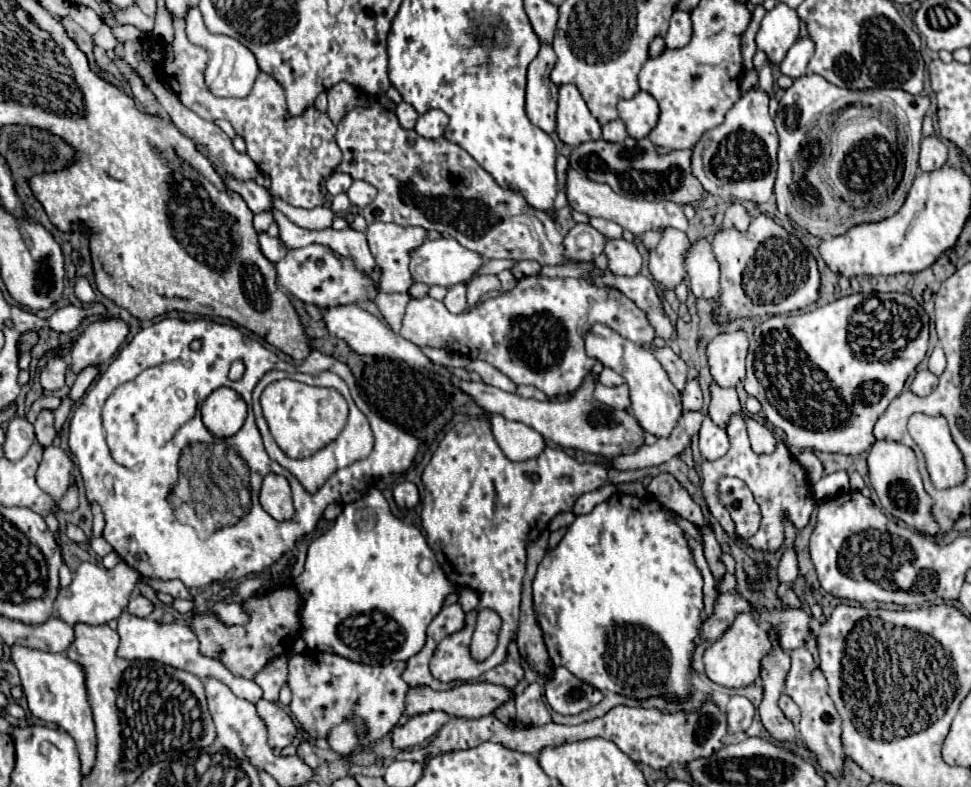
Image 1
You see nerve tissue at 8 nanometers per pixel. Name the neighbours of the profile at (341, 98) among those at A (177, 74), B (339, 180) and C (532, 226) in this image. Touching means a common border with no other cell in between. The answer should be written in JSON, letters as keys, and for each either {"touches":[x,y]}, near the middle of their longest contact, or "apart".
{"A":{"touches":[330,119]},"B":"apart","C":{"touches":[355,106]}}

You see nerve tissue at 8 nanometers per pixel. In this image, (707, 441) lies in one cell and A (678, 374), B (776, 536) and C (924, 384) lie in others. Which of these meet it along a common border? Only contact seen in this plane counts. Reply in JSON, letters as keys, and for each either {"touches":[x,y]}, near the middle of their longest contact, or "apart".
{"A":"apart","B":{"touches":[726,452]},"C":"apart"}

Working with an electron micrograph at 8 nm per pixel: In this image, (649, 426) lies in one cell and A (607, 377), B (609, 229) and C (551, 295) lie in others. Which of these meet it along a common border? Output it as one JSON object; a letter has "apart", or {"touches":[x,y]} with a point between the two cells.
{"A":{"touches":[616,372]},"B":"apart","C":{"touches":[613,330]}}

